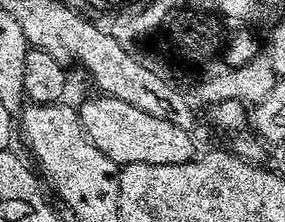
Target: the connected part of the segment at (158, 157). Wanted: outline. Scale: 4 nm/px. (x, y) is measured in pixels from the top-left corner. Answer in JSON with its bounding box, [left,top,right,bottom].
[78,95,194,166]

